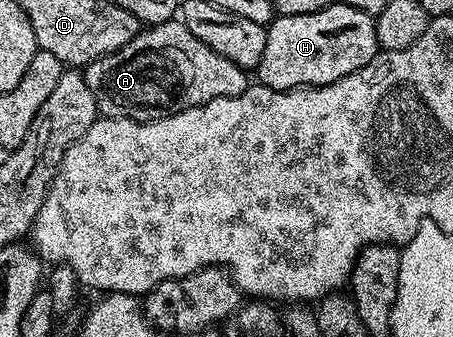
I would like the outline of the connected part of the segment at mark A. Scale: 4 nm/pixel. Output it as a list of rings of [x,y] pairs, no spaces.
[[[178,18],[143,27],[136,38],[120,50],[85,65],[84,75],[88,90],[92,90],[96,98],[99,113],[103,117],[119,120],[159,120],[189,108],[201,108],[216,98],[244,94],[248,87],[247,69],[236,66],[236,62],[228,62],[228,58],[216,54],[216,50],[204,46],[204,42],[200,42],[200,38],[196,38],[196,34],[192,34],[192,30],[188,30],[188,26]]]

